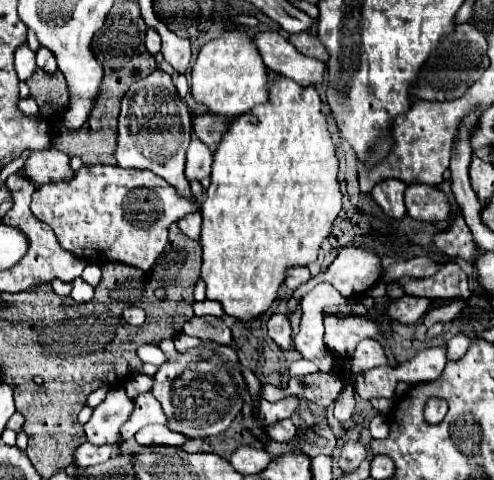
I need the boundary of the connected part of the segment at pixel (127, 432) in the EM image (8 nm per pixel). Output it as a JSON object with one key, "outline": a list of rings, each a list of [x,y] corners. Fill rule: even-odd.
{"outline":[[[148,390],[148,392],[142,392],[138,398],[136,398],[136,408],[130,416],[130,420],[122,426],[122,440],[130,440],[142,426],[148,426],[148,424],[162,424],[162,426],[168,426],[168,418],[160,406],[160,402],[154,398],[154,394]]]}

